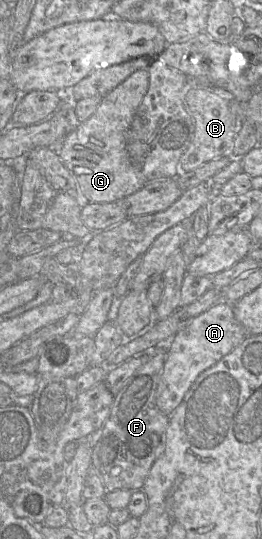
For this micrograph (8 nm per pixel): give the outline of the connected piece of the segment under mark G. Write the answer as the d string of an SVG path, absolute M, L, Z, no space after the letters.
M139 69L127 77L122 83L111 90L107 95L105 95L100 104L98 105L96 111L85 121L80 122L77 126L62 140L62 142L57 147L51 147L56 150L63 164L72 173L76 183L78 185L79 192L84 196L89 202L113 202L124 199L125 197L135 193L141 189L148 181L142 174L141 170L132 162L128 150L127 150L127 132L130 128L131 122L133 120L134 114L142 102L147 90L149 88L149 73L148 69Z

